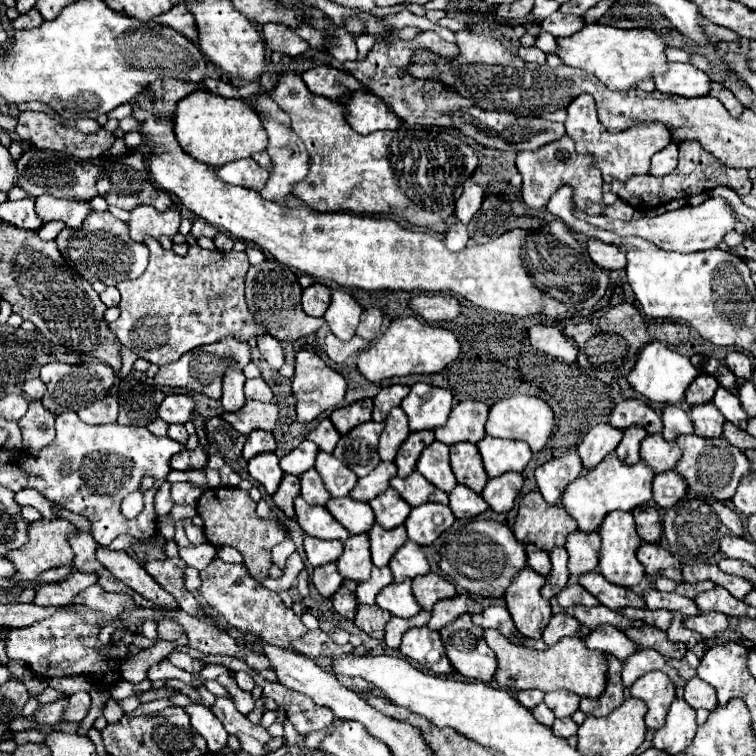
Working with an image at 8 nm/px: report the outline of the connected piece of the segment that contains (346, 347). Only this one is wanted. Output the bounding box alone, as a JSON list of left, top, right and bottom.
[326,334,368,362]

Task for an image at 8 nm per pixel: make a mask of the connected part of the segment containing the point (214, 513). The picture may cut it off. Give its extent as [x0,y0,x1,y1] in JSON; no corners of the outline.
[196,486,286,580]

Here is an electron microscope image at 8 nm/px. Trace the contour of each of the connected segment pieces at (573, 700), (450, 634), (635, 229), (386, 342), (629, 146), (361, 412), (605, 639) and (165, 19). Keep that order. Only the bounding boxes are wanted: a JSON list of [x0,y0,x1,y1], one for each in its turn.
[[544,690,580,718],[440,616,496,682],[576,198,736,252],[358,316,460,382],[564,94,670,182],[330,398,372,434],[586,626,638,662],[154,2,198,42]]

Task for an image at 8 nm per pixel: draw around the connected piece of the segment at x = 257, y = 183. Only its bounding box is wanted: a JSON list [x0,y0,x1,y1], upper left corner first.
[216,158,268,190]

